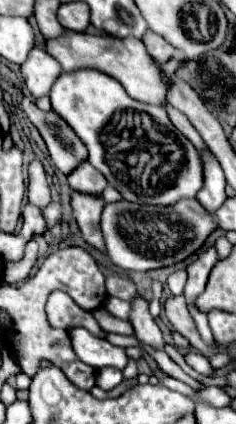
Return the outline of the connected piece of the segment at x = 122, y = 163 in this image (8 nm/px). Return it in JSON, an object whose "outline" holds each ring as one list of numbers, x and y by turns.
{"outline":[[76,70,62,72,50,90,52,110,60,114,72,126,76,136,88,148,90,164,104,174,110,186,114,186,124,200,136,204,152,204,152,206,172,206,184,198,196,198,200,186,204,184,204,164,200,162,200,152,176,130,170,122,168,114,160,106,142,104,126,94,120,82,102,74,98,70]]}

